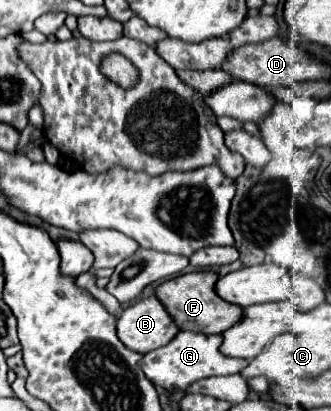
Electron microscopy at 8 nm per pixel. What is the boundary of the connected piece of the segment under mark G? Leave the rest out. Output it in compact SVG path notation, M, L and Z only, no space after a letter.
M180 330L176 334L176 338L158 350L148 352L142 362L140 368L146 374L146 378L154 384L154 386L162 386L166 390L180 390L186 392L194 382L208 378L208 376L226 376L226 374L238 374L246 368L248 360L240 360L240 358L228 358L224 356L218 348L222 344L222 336L206 336L200 332L188 332L188 330Z

